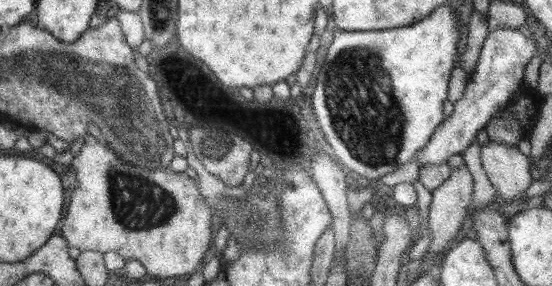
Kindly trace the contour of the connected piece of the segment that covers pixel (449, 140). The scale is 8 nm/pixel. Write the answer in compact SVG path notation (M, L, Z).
M500 28L489 33L478 57L475 72L468 77L464 96L454 105L450 117L445 116L434 132L426 148L416 153L419 167L425 164L446 163L452 155L462 154L476 139L478 131L485 129L487 123L507 104L515 92L524 84L526 65L535 55L536 42L526 38L518 29Z

